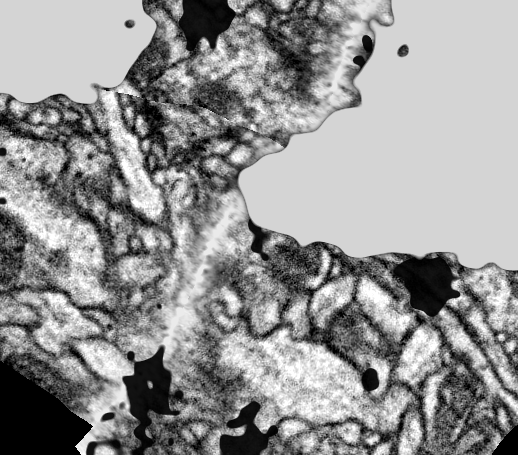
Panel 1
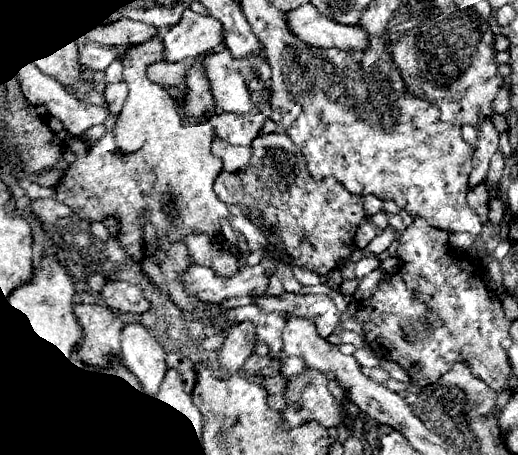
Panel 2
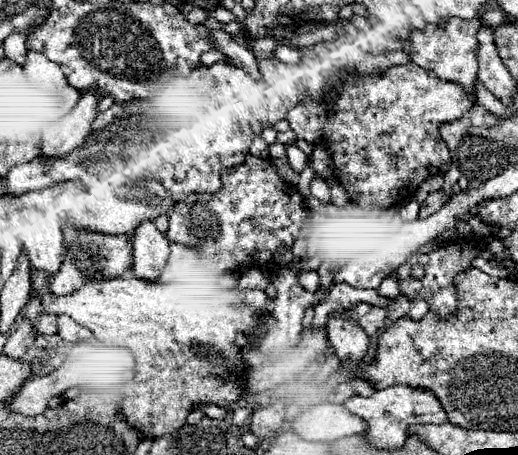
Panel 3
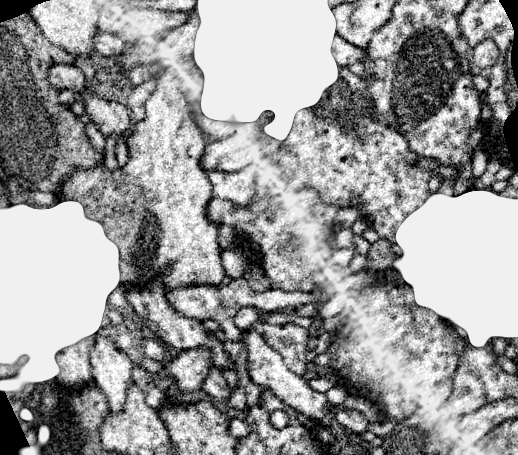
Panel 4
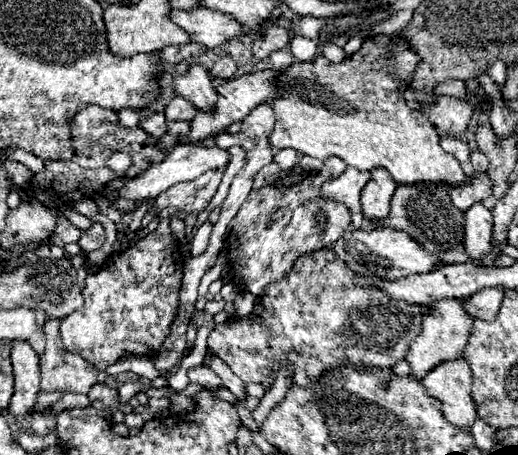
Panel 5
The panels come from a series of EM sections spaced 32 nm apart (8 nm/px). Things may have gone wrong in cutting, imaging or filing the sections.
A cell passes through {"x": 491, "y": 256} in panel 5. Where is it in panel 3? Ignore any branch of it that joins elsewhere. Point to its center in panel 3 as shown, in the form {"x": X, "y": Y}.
{"x": 15, "y": 294}

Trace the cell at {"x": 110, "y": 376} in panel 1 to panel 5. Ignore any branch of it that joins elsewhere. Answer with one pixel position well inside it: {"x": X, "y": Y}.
{"x": 206, "y": 27}

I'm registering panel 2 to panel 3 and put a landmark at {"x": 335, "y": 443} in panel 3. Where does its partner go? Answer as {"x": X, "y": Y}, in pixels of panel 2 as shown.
{"x": 130, "y": 375}

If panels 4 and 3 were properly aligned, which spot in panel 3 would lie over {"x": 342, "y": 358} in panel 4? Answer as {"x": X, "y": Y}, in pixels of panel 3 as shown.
{"x": 375, "y": 197}

